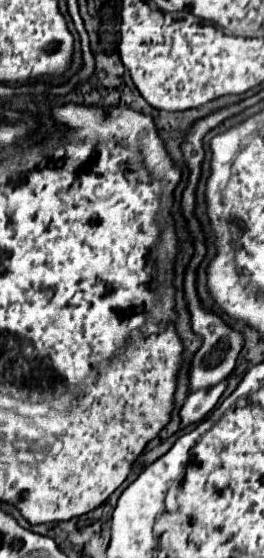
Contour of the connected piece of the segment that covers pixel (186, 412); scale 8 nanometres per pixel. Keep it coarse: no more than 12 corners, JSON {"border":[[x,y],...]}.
{"border":[[226,380],[210,390],[192,392],[182,410],[182,424],[200,422],[226,390]]}

